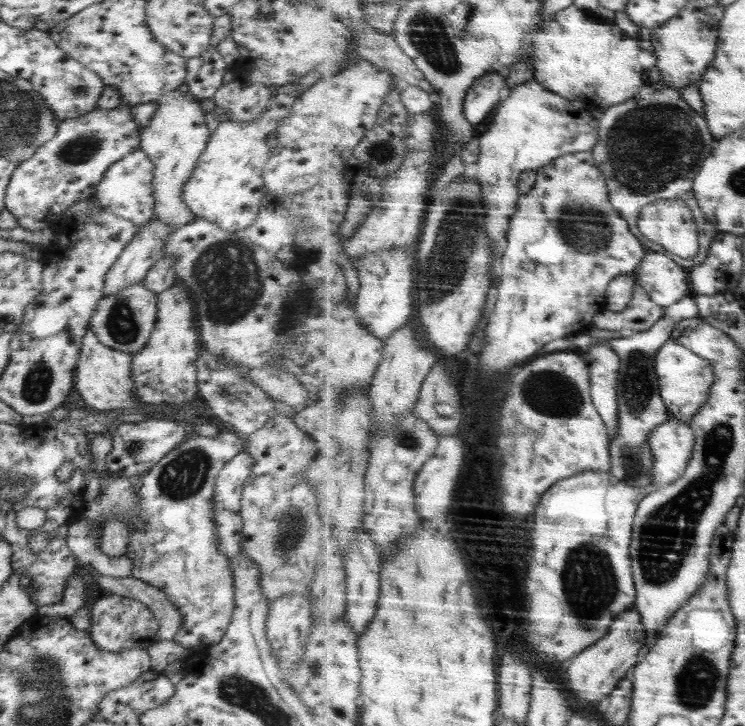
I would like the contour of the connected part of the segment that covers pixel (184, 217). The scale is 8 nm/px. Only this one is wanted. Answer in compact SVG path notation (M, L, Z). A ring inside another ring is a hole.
M178 88L171 91L165 90L156 101L159 107L150 119L150 124L142 130L140 149L154 163L153 216L177 229L195 218L195 214L192 214L188 206L184 204L181 192L184 183L188 182L189 176L192 176L193 168L206 149L206 144L212 138L213 126L205 120L204 112L200 107L201 100L193 95L186 97Z

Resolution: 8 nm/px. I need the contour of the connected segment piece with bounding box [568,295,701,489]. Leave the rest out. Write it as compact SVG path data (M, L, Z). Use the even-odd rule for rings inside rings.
M694 295L667 307L666 316L652 328L627 337L595 339L585 332L573 333L568 336L574 348L581 352L596 343L605 343L613 346L623 360L619 374L620 420L619 428L614 433L617 437L611 442L613 462L611 472L632 487L654 488L653 468L655 459L649 440L656 427L673 418L673 414L663 397L661 379L656 368L657 356L663 346L672 340L672 330L676 328L678 322L682 322L686 318L698 317L700 314L699 304Z

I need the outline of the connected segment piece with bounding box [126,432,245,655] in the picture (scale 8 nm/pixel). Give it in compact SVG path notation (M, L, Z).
M219 432L215 437L196 434L173 448L139 479L138 497L144 520L138 528L130 529L126 557L133 564L131 576L159 588L176 608L180 608L182 617L186 618L182 628L171 639L187 648L192 655L206 653L210 646L219 643L234 614L235 580L228 557L218 549L220 541L214 523L214 490L219 470L244 450L245 444L236 433Z

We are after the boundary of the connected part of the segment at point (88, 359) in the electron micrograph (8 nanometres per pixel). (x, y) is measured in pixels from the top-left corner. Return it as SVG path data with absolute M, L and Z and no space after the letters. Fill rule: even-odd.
M90 328L83 336L79 357L76 363L76 388L85 406L100 412L110 410L132 411L140 407L135 395L131 364L133 355L104 346Z

